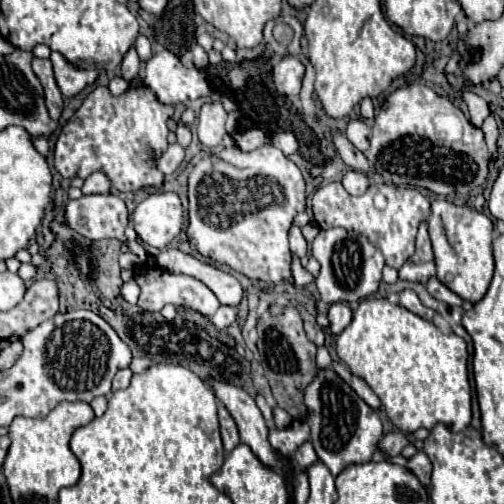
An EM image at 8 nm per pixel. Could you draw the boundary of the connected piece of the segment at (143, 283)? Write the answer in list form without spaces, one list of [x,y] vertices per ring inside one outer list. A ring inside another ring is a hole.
[[[154,267],[154,269],[142,269],[138,273],[138,285],[142,289],[140,293],[140,299],[138,299],[138,305],[150,313],[158,313],[166,303],[172,303],[176,307],[190,307],[206,317],[212,317],[216,313],[216,309],[220,307],[220,301],[216,299],[216,295],[204,285],[200,283],[198,279],[194,277],[188,277],[188,275],[174,275],[174,273],[168,273],[160,267]]]

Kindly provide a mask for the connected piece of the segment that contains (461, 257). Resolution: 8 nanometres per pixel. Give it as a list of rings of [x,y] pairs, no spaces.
[[[434,201],[432,211],[440,211],[440,221],[442,221],[446,239],[458,259],[458,275],[452,283],[448,283],[448,289],[452,289],[464,301],[478,303],[484,297],[484,293],[488,291],[488,285],[490,285],[492,273],[494,273],[494,259],[492,259],[494,225],[484,213],[470,209],[470,207],[458,207],[448,201]]]

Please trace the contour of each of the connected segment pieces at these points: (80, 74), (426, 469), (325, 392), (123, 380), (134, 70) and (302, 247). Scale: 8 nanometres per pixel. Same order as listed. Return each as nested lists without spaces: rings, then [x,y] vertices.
[[[52,53],[50,61],[52,61],[56,83],[64,97],[78,95],[82,89],[86,89],[88,85],[92,85],[98,79],[96,69],[76,69],[60,53]]]
[[[418,451],[414,457],[410,457],[410,459],[408,459],[408,469],[412,469],[412,471],[418,475],[418,479],[420,479],[420,483],[422,483],[424,487],[428,487],[428,485],[430,485],[432,463],[430,463],[430,459],[426,457],[426,453],[424,453],[424,451]]]
[[[332,367],[318,369],[314,381],[306,387],[304,403],[308,407],[308,425],[312,429],[312,445],[318,459],[336,477],[346,465],[366,463],[372,459],[382,437],[382,421],[378,413],[368,407],[352,387],[342,381]]]
[[[120,369],[112,381],[112,391],[118,391],[118,389],[126,389],[130,385],[130,379],[132,379],[132,371],[130,369]]]
[[[134,47],[124,55],[124,61],[120,65],[120,73],[122,73],[124,81],[132,81],[134,77],[138,77],[138,73],[140,73],[140,59],[138,59]]]
[[[296,225],[290,229],[290,249],[292,249],[292,253],[294,253],[296,257],[300,257],[300,259],[304,259],[306,253],[308,253],[308,243],[306,243],[306,239],[302,237],[300,227],[296,227]]]

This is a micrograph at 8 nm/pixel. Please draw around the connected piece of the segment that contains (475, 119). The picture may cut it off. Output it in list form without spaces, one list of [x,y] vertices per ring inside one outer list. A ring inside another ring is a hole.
[[[462,89],[460,95],[462,95],[464,103],[468,105],[470,121],[472,121],[476,127],[480,127],[482,121],[490,115],[490,107],[488,107],[488,103],[486,103],[480,95],[476,95],[474,91],[468,91],[468,89]]]

